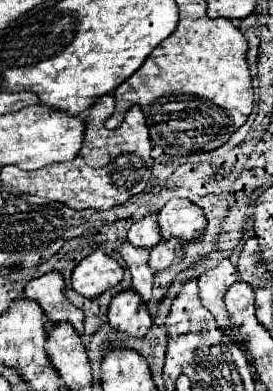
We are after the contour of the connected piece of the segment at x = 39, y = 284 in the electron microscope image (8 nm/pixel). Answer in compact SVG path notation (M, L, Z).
M46 273L30 281L24 297L36 301L52 325L70 323L78 335L84 335L84 313L66 299L66 285L60 273Z

